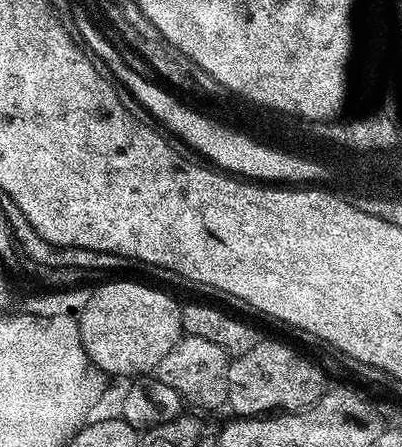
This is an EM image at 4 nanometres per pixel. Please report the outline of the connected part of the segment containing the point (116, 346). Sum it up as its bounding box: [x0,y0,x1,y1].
[78,281,184,379]

